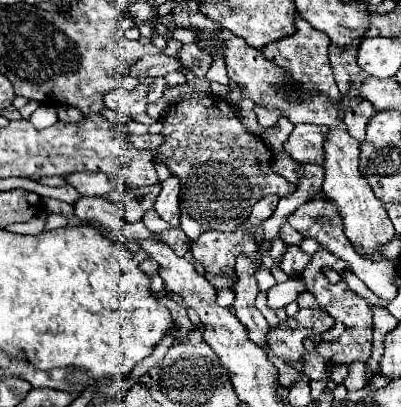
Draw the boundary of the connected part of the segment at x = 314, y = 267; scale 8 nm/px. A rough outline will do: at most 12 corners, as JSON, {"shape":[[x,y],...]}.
{"shape":[[321,248],[299,276],[345,332],[317,344],[327,364],[367,360],[373,350],[373,306],[343,278],[343,260]]}

